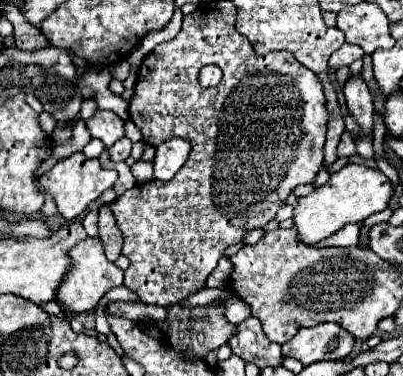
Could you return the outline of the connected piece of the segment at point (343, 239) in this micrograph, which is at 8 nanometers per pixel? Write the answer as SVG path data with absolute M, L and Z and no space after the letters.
M350 224L350 226L342 226L342 230L338 230L338 234L332 234L330 238L324 238L322 242L314 244L316 248L324 248L324 246L356 246L358 244L358 226Z

